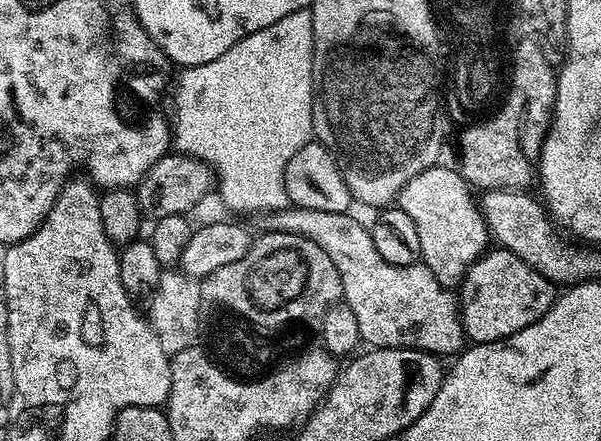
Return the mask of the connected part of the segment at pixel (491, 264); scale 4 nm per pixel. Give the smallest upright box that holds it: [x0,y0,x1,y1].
[457,247,556,345]

